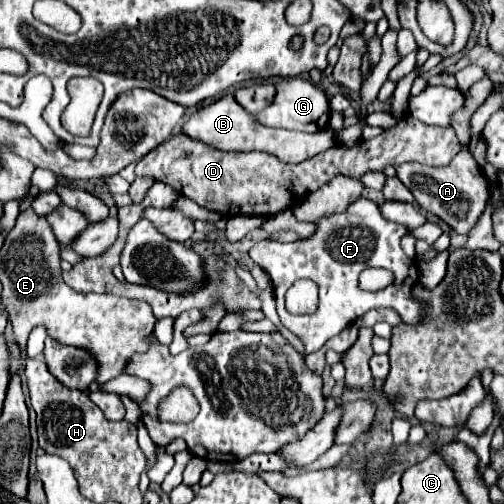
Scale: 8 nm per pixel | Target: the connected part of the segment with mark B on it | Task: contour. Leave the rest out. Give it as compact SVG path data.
M223 95L211 105L205 105L191 113L187 123L183 125L183 135L201 141L209 147L215 147L219 151L265 151L269 155L275 155L283 163L301 163L305 159L311 159L313 155L327 151L335 145L337 131L327 127L317 133L301 133L301 131L287 131L287 129L273 129L263 127L261 123L255 123L251 115L235 101L233 95Z

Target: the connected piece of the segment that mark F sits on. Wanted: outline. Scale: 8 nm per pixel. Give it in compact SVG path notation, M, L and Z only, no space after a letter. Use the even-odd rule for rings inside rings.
M359 197L347 211L325 215L315 221L315 233L293 241L281 243L273 239L263 239L249 249L249 257L269 275L273 283L273 293L277 301L277 313L281 325L295 333L303 345L305 353L315 353L323 347L327 339L341 333L345 327L355 323L357 317L365 315L375 307L395 309L405 323L421 321L421 305L411 297L411 287L417 281L415 261L407 259L401 249L401 239L407 235L407 227L399 223L385 221L379 213L377 203ZM367 267L389 269L395 279L383 291L367 293L357 285L357 277ZM297 279L311 279L319 287L319 309L313 315L291 315L285 309L285 291Z

